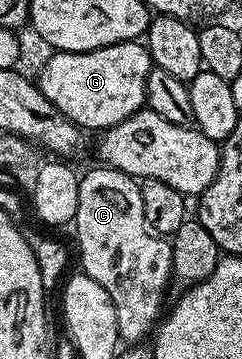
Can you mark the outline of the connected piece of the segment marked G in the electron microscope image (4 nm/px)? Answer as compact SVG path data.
M142 41L118 42L89 52L64 50L52 55L39 70L39 91L84 131L102 132L144 109L146 80L153 63L151 53Z

